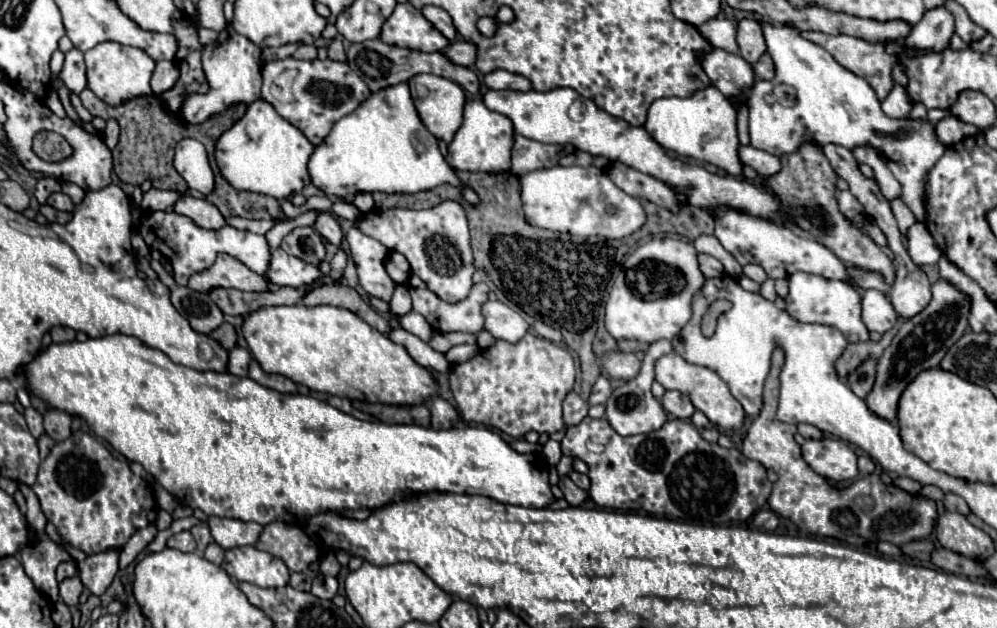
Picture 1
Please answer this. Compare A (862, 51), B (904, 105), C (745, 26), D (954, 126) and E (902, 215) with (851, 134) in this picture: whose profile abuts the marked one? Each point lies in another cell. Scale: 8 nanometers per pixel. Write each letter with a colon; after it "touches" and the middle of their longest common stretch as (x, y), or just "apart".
A: touches (841, 65)
B: touches (887, 115)
C: touches (763, 36)
D: touches (937, 138)
E: touches (908, 208)

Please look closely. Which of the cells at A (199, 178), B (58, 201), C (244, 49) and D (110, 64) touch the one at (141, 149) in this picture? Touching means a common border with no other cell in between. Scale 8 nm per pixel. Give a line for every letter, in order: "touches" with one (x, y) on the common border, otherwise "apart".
A: touches (190, 137)
B: apart
C: touches (212, 114)
D: touches (118, 104)

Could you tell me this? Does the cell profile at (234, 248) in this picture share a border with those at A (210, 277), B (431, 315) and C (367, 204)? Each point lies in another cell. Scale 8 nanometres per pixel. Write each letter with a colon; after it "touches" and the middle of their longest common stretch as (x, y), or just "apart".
A: touches (230, 257)
B: apart
C: apart

